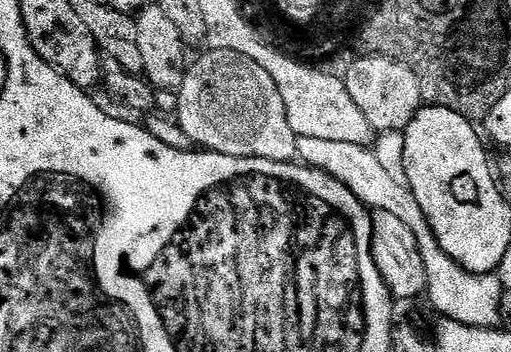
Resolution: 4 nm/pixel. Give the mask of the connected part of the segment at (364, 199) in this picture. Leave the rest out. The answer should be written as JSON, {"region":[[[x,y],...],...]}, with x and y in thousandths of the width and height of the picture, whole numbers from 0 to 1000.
{"region":[[[591,386],[579,389],[579,395],[583,452],[599,474],[648,494],[659,514],[681,528],[699,568],[714,588],[740,605],[753,602],[765,614],[777,614],[793,634],[789,591],[796,591],[796,568],[812,574],[812,557],[798,531],[781,528],[767,511],[767,503],[744,469],[732,429],[726,429],[716,412],[695,406],[646,403],[628,392],[593,392]]]}

